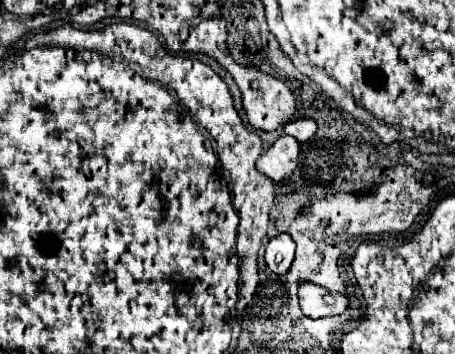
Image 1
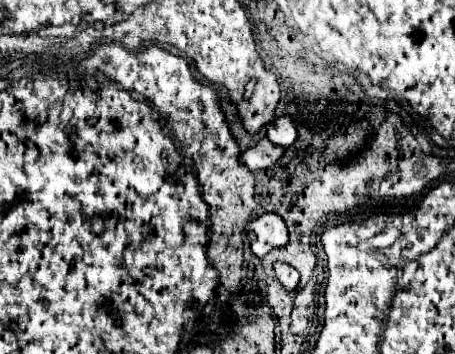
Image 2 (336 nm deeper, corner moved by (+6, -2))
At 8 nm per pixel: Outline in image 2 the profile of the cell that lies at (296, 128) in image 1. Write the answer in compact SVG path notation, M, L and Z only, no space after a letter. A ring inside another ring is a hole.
M286 114L286 116L280 116L280 118L274 118L274 120L266 126L266 136L268 136L274 144L288 148L288 146L294 144L296 138L298 138L296 122L294 122L288 114Z

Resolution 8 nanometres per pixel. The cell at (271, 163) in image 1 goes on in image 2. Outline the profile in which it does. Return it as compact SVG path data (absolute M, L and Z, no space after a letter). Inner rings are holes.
M262 138L254 148L248 148L242 154L242 162L252 172L268 170L280 160L282 154L284 154L284 148L280 148L278 144L272 144L268 138Z

